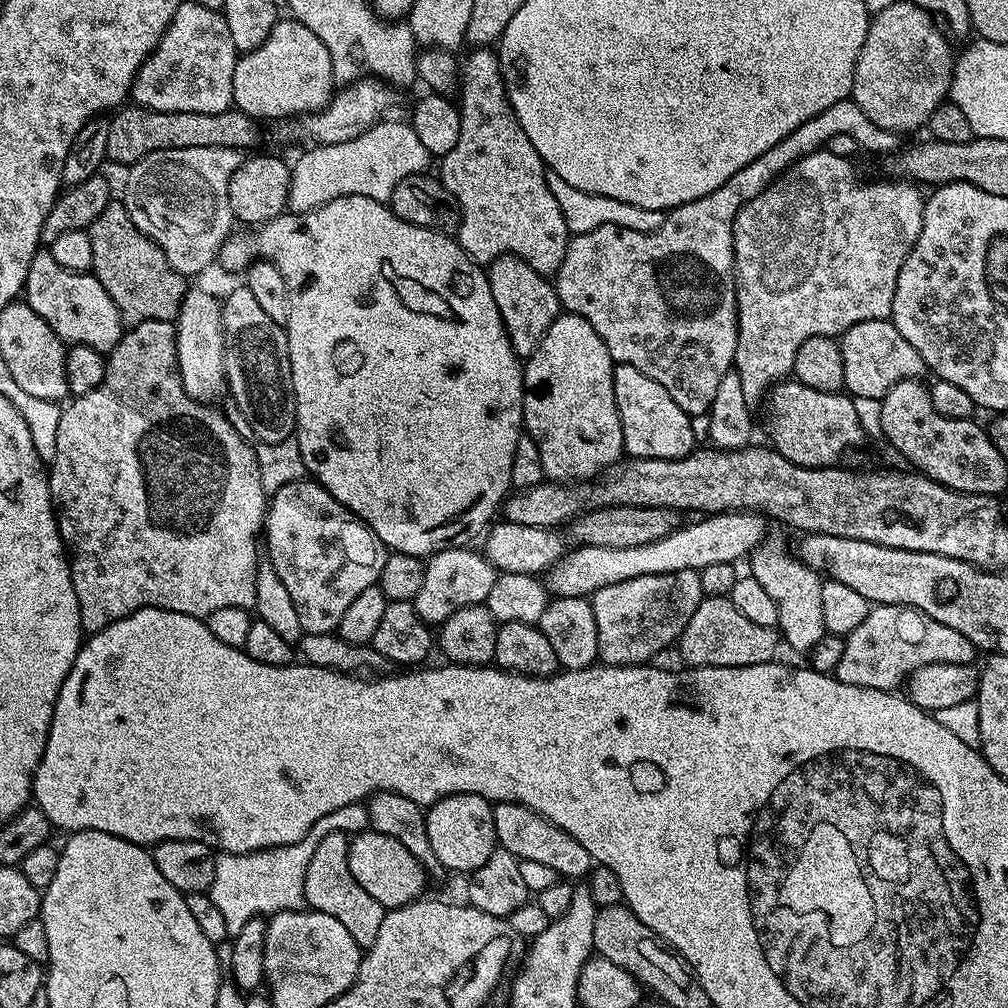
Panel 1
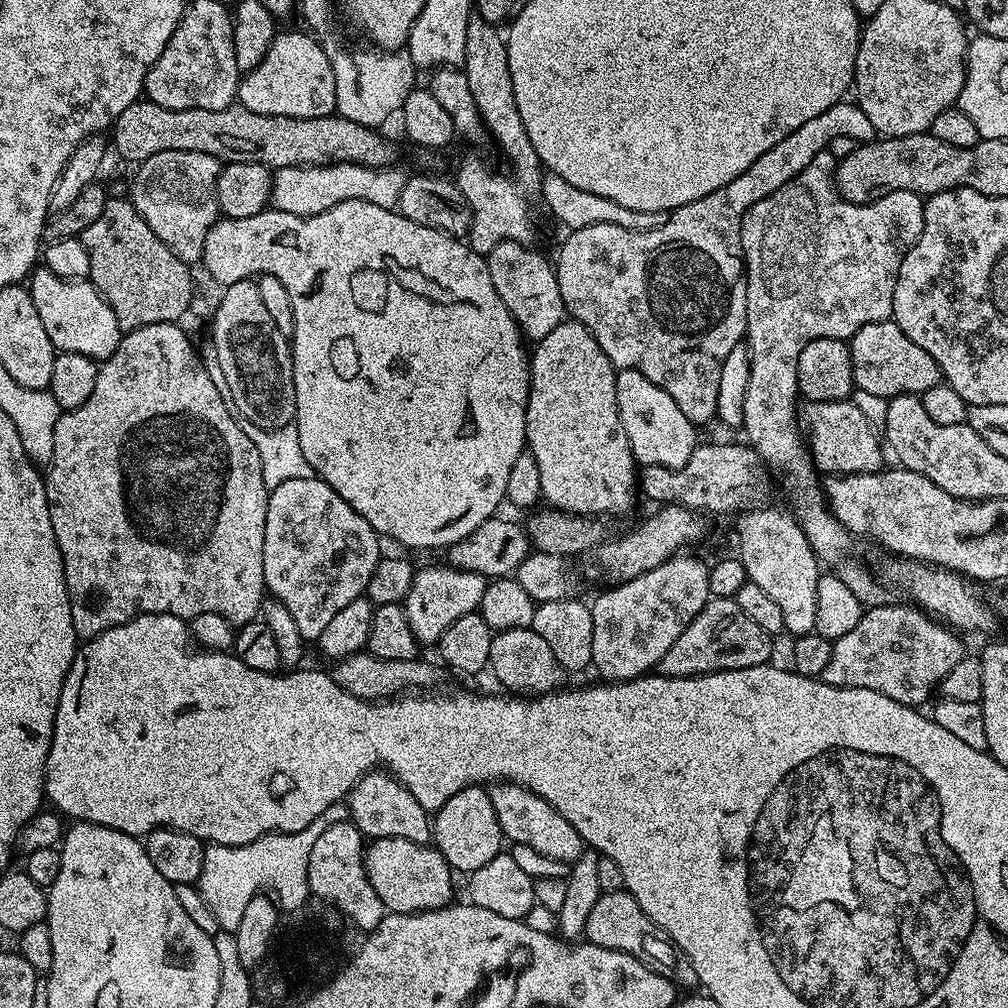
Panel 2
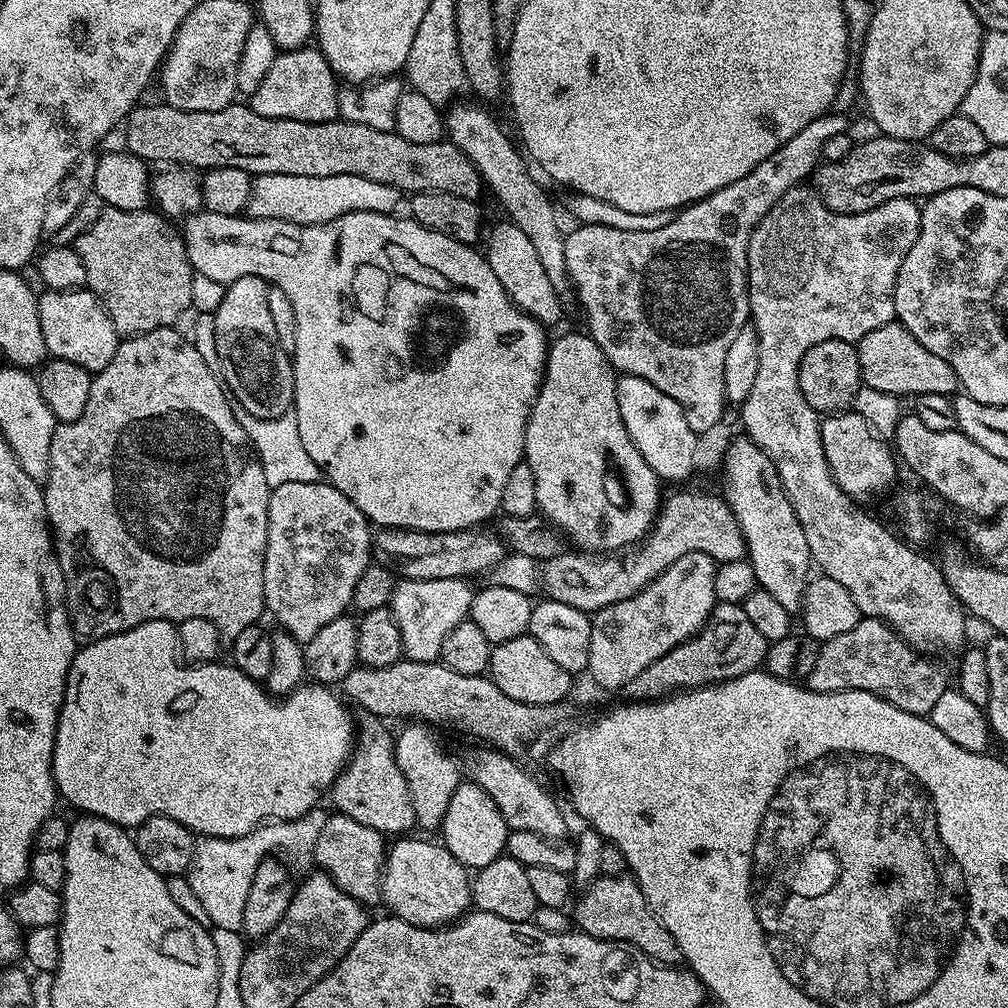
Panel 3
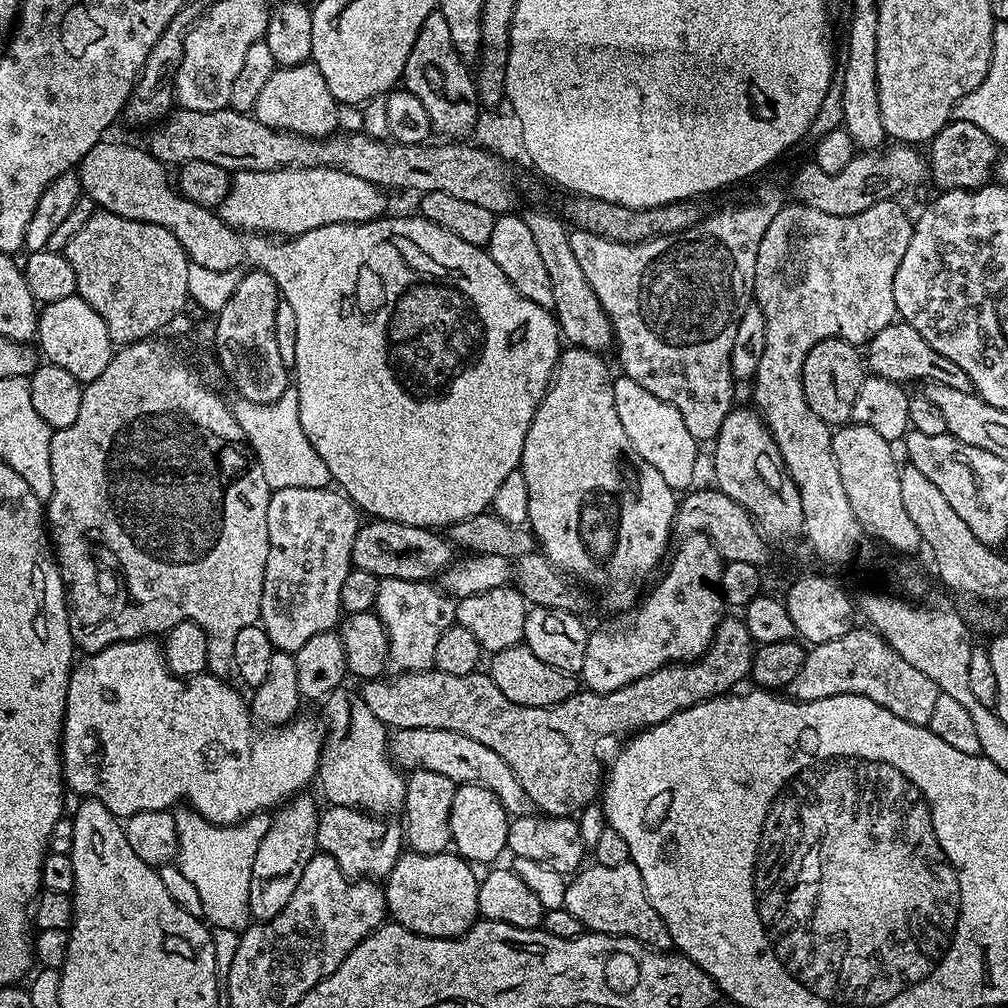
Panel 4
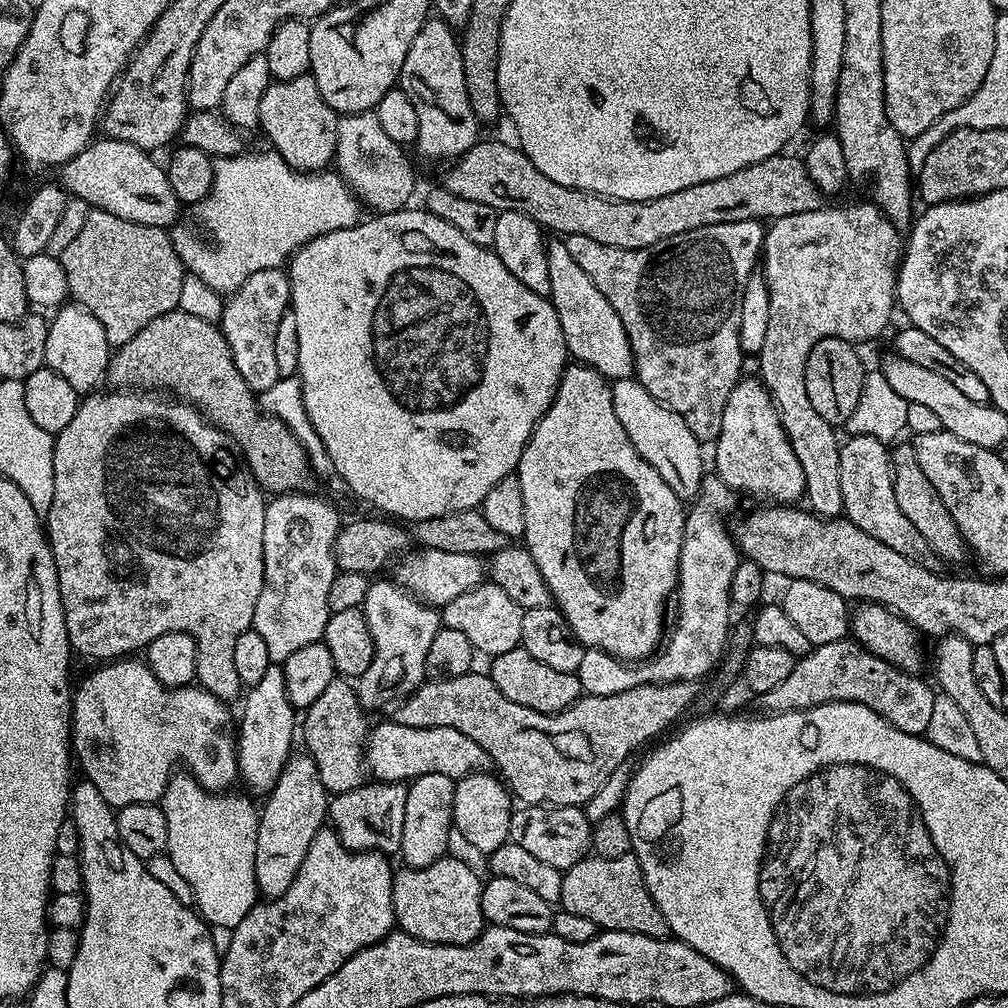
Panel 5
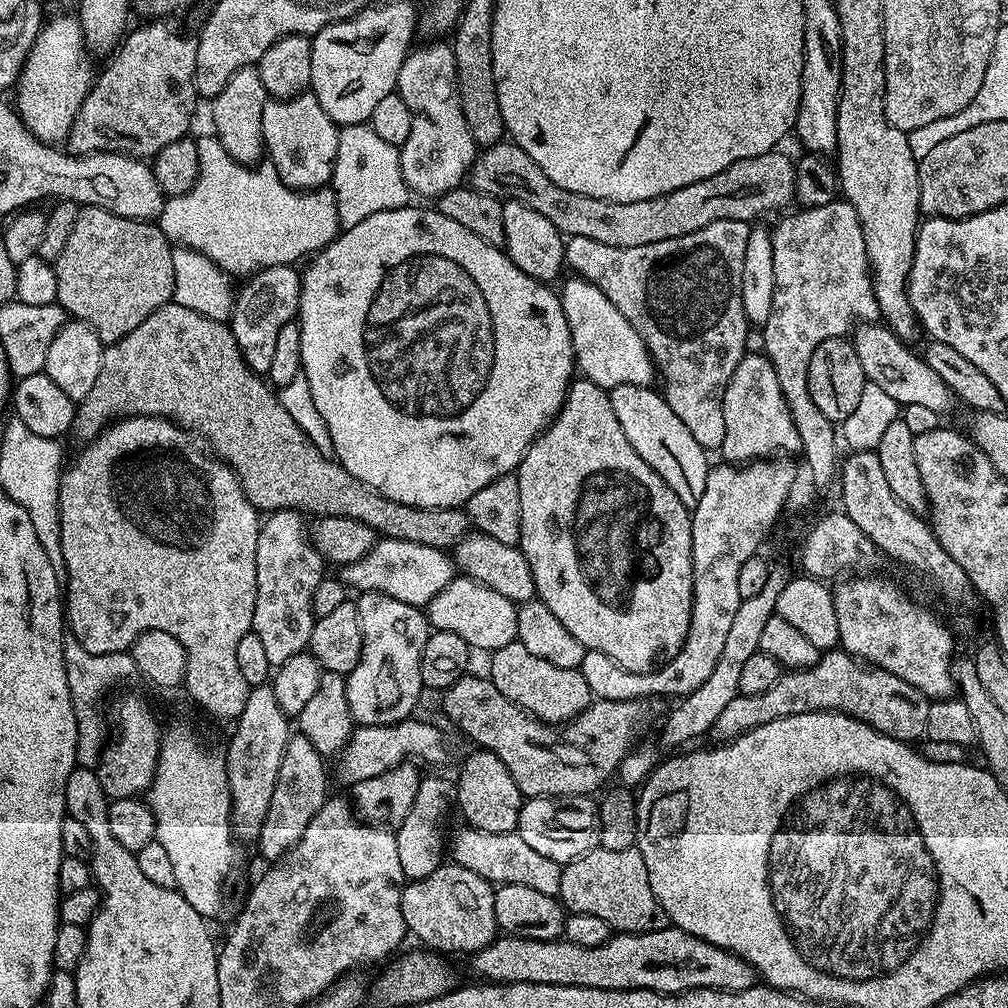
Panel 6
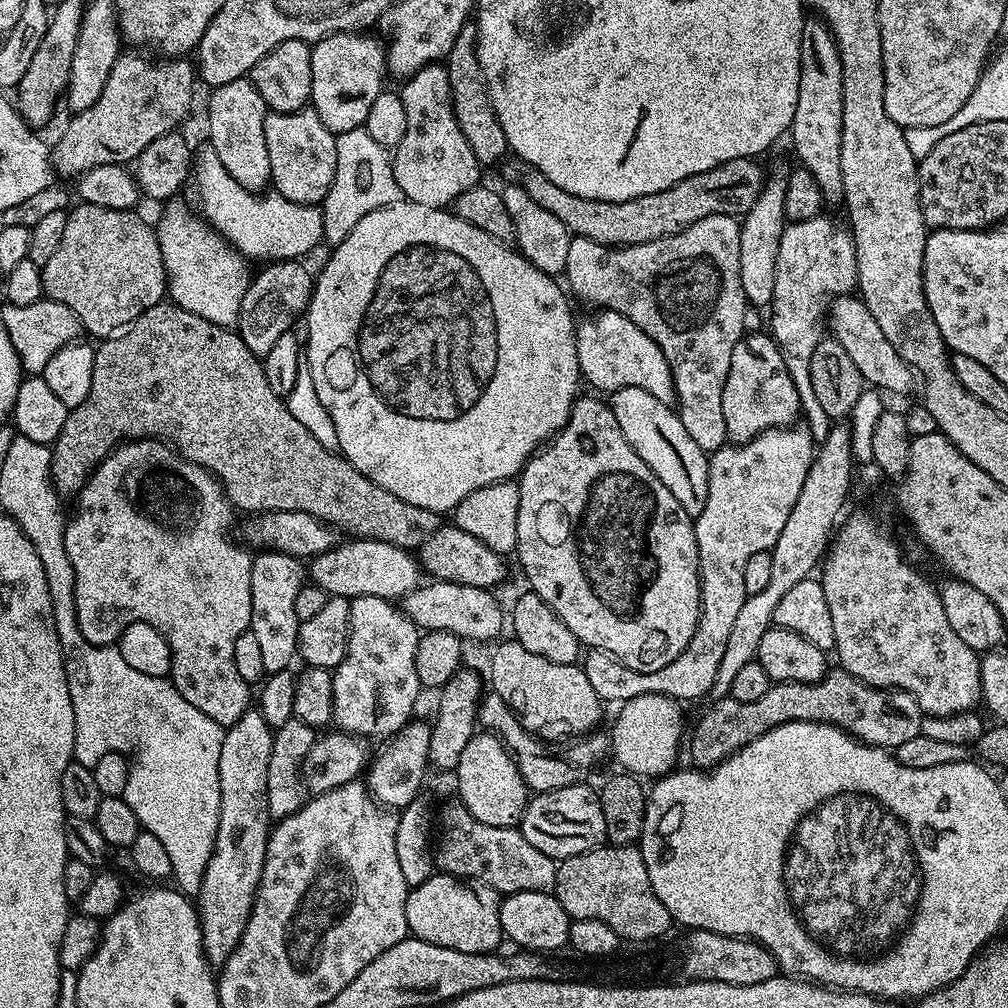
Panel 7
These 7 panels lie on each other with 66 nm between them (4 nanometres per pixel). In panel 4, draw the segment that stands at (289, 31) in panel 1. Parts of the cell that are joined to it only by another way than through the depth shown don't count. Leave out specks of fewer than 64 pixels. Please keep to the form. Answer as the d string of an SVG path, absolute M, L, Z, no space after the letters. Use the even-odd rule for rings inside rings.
M311 62L277 67L270 74L265 88L258 94L254 115L258 122L266 126L299 136L309 136L315 140L333 135L338 128L338 105L334 94L330 94L330 86L326 86L322 70L318 70L318 66Z

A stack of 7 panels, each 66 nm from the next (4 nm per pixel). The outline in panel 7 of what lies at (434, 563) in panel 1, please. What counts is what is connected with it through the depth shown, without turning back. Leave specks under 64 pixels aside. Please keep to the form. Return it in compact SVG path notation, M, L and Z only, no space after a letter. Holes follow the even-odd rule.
M353 596L350 606L350 626L348 627L348 649L342 662L332 672L334 682L334 706L332 718L335 727L354 736L373 738L372 736L391 737L413 719L416 699L422 695L420 679L414 666L414 654L418 654L418 642L422 632L411 618L404 613L403 607L391 600L373 596Z

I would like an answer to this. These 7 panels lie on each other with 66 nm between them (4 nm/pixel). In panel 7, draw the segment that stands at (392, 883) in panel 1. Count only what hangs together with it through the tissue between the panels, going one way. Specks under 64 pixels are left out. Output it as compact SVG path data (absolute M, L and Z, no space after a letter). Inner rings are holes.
M434 874L422 886L411 889L406 902L406 922L408 931L419 940L430 942L434 946L446 946L450 950L462 950L466 954L492 954L502 941L504 931L500 921L501 897L490 886L477 884L459 876Z

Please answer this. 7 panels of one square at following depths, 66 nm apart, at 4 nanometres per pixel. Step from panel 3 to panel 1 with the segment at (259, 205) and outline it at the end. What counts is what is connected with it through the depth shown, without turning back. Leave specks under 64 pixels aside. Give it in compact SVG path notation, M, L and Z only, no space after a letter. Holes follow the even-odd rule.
M385 119L376 124L368 132L364 132L358 138L341 144L322 144L309 147L295 161L291 161L292 177L290 178L290 190L288 191L288 208L294 212L309 212L318 206L326 206L326 202L334 202L334 198L346 198L347 196L361 196L362 198L374 198L385 202L391 201L394 194L394 186L402 182L402 178L418 176L429 171L430 157L426 146L414 134L411 123L400 120Z

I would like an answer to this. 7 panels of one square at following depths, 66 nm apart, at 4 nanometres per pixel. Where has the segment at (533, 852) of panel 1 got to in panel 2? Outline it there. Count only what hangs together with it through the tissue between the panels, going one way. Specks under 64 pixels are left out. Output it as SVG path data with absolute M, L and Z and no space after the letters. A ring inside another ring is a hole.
M496 782L488 788L488 797L494 802L494 814L498 814L498 822L502 825L505 841L512 844L530 846L538 850L538 854L546 854L546 858L554 858L558 862L571 865L586 849L584 839L570 826L550 802L546 802L538 794L534 794L521 784Z

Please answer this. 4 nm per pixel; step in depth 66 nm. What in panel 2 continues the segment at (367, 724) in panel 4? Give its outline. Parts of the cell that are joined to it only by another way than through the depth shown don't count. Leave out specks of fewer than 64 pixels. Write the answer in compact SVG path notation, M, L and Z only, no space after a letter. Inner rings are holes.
M373 770L360 779L352 787L346 797L348 814L351 823L366 838L381 840L382 838L406 838L410 842L428 844L432 840L432 820L430 813L418 806L418 798L406 790L391 772Z

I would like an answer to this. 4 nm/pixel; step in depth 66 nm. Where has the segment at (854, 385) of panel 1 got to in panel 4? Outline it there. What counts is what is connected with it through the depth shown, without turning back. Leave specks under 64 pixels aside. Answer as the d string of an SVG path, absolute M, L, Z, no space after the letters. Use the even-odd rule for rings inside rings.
M894 322L886 326L886 330L878 330L872 340L867 341L866 347L866 368L871 375L881 376L882 378L905 382L904 380L920 380L919 382L931 382L934 384L945 384L954 386L954 390L973 391L970 378L966 378L966 370L961 370L956 363L950 362L914 326L903 322Z

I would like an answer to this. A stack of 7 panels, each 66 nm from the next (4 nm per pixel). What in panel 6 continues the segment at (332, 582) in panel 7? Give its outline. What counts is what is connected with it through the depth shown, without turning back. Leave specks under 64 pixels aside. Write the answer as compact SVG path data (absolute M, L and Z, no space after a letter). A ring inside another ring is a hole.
M380 538L365 556L358 558L358 562L343 565L338 576L349 589L357 593L381 592L390 598L398 598L398 602L406 602L410 606L423 609L449 584L457 572L453 557L445 549L422 546L418 542L402 542L398 538Z

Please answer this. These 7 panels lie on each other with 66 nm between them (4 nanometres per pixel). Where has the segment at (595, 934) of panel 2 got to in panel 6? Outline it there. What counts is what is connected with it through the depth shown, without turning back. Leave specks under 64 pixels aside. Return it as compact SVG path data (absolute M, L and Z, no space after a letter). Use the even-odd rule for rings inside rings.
M599 847L563 865L562 886L558 897L568 912L594 914L603 918L617 933L657 932L669 927L666 910L650 890L650 874L642 862L639 847L606 850Z

